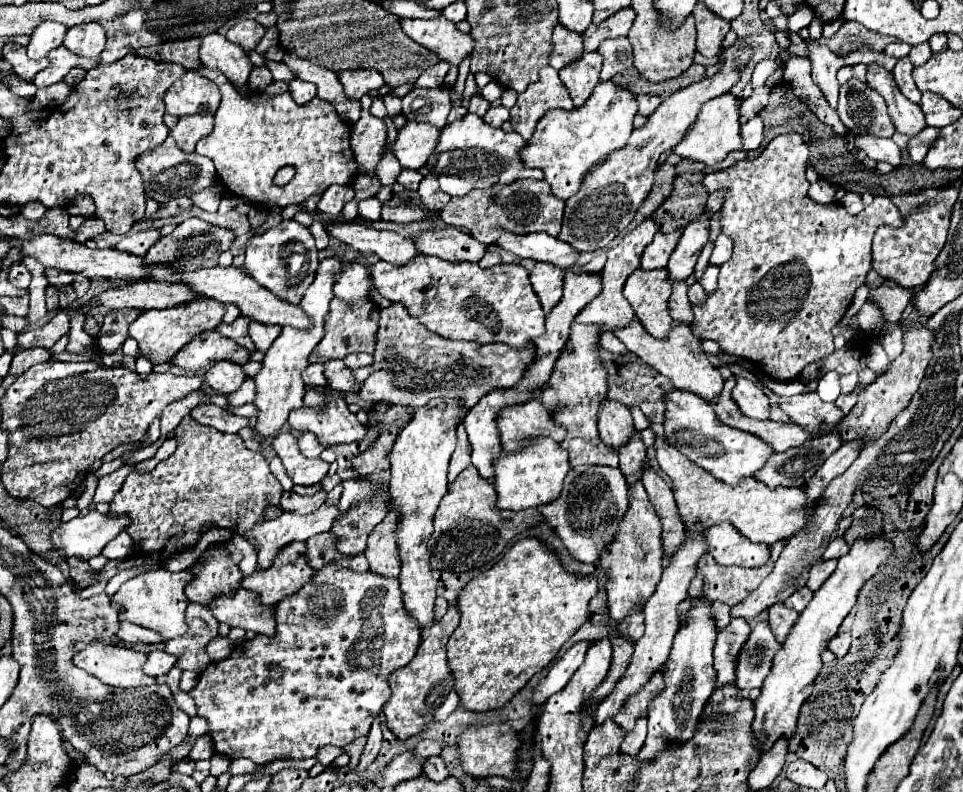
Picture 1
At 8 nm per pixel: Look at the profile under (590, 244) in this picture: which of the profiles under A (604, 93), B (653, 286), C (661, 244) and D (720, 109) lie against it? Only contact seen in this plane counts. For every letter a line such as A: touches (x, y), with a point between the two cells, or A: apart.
A: touches (581, 183)
B: apart
C: apart
D: touches (707, 101)

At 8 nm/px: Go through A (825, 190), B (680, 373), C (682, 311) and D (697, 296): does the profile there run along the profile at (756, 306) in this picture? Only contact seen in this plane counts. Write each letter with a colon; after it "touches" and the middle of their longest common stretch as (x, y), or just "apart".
A: touches (817, 201)
B: touches (695, 334)
C: touches (693, 315)
D: touches (703, 304)

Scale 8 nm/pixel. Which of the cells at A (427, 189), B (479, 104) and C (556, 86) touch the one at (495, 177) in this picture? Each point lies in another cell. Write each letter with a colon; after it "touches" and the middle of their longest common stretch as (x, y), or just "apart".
A: touches (439, 184)
B: touches (476, 114)
C: touches (520, 135)

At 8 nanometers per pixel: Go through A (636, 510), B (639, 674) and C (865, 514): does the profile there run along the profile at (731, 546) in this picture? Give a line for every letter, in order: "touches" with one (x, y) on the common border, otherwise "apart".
A: apart
B: touches (705, 540)
C: apart

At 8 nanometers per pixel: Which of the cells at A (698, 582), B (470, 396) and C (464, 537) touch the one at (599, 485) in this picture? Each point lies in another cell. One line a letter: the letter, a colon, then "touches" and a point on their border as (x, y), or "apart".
A: apart
B: apart
C: touches (539, 513)

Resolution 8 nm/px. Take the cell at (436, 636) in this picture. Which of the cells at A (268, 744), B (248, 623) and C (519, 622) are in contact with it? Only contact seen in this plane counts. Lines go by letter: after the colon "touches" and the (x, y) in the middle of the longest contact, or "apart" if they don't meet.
A: touches (401, 668)
B: apart
C: touches (447, 658)

